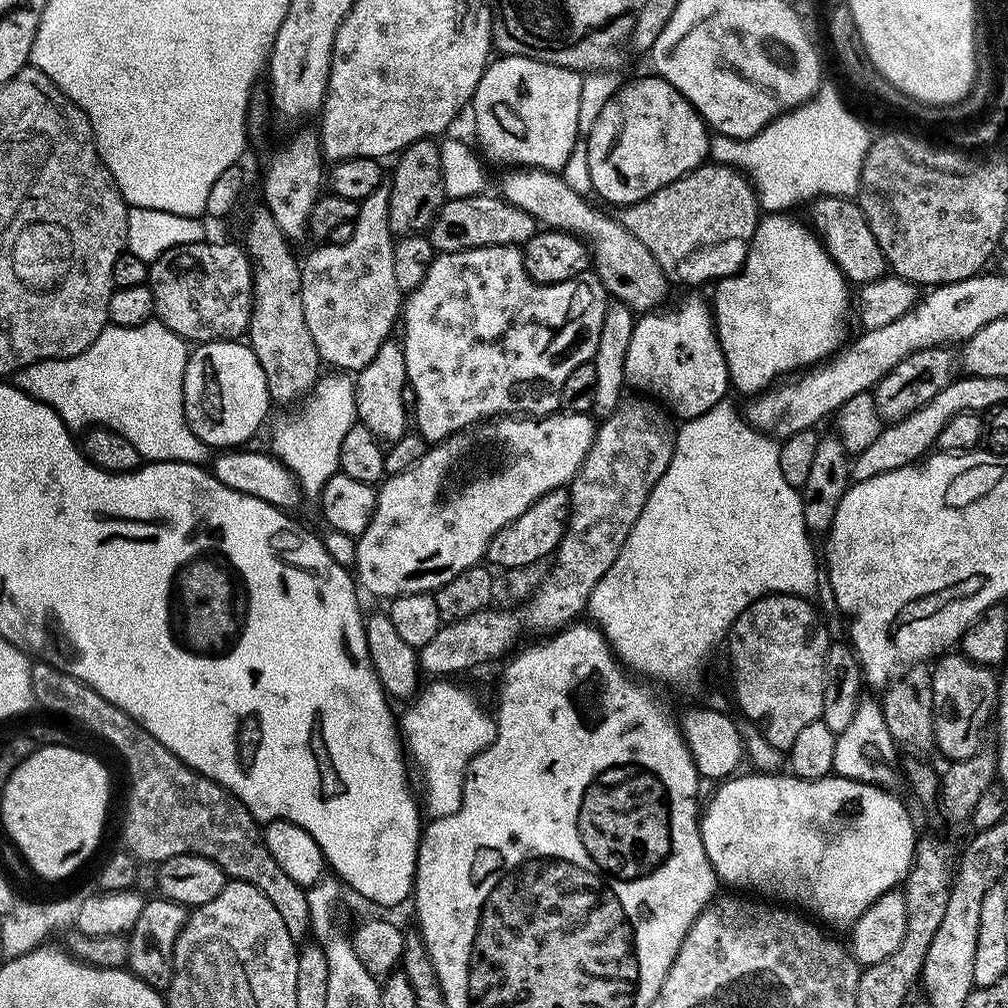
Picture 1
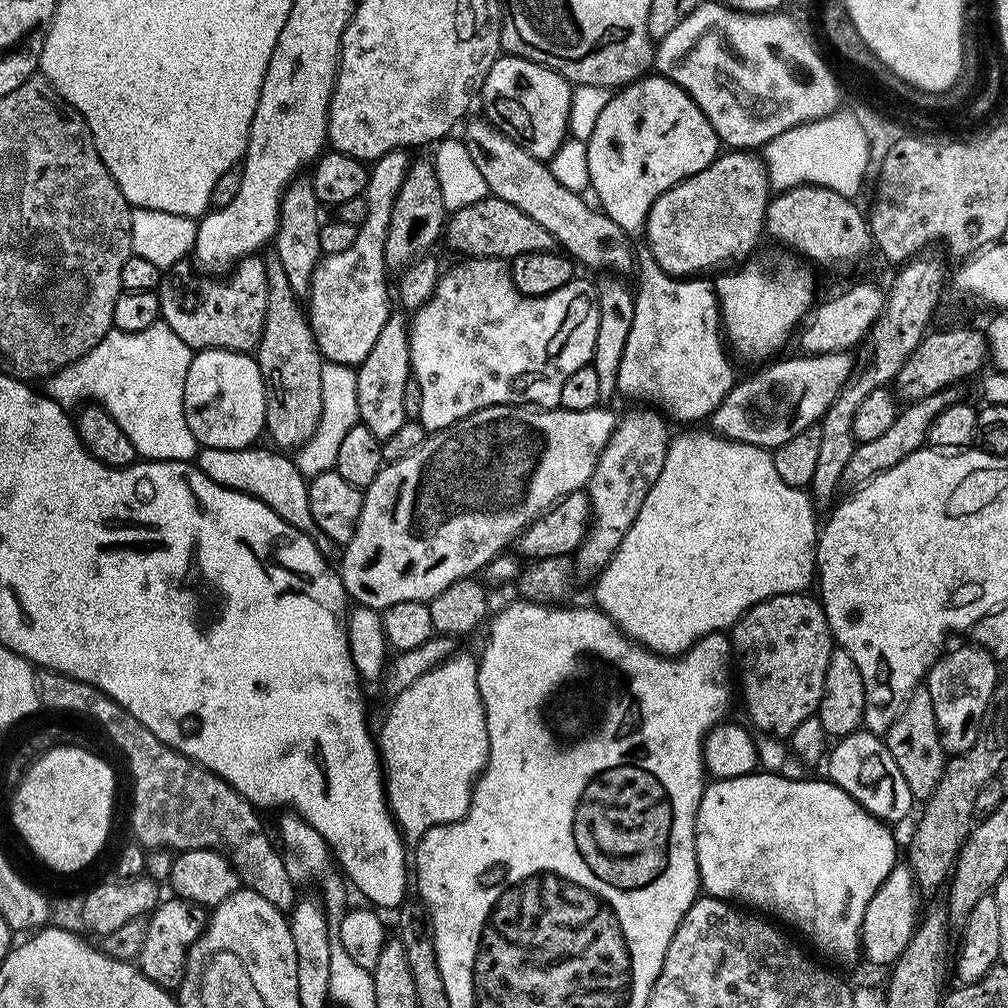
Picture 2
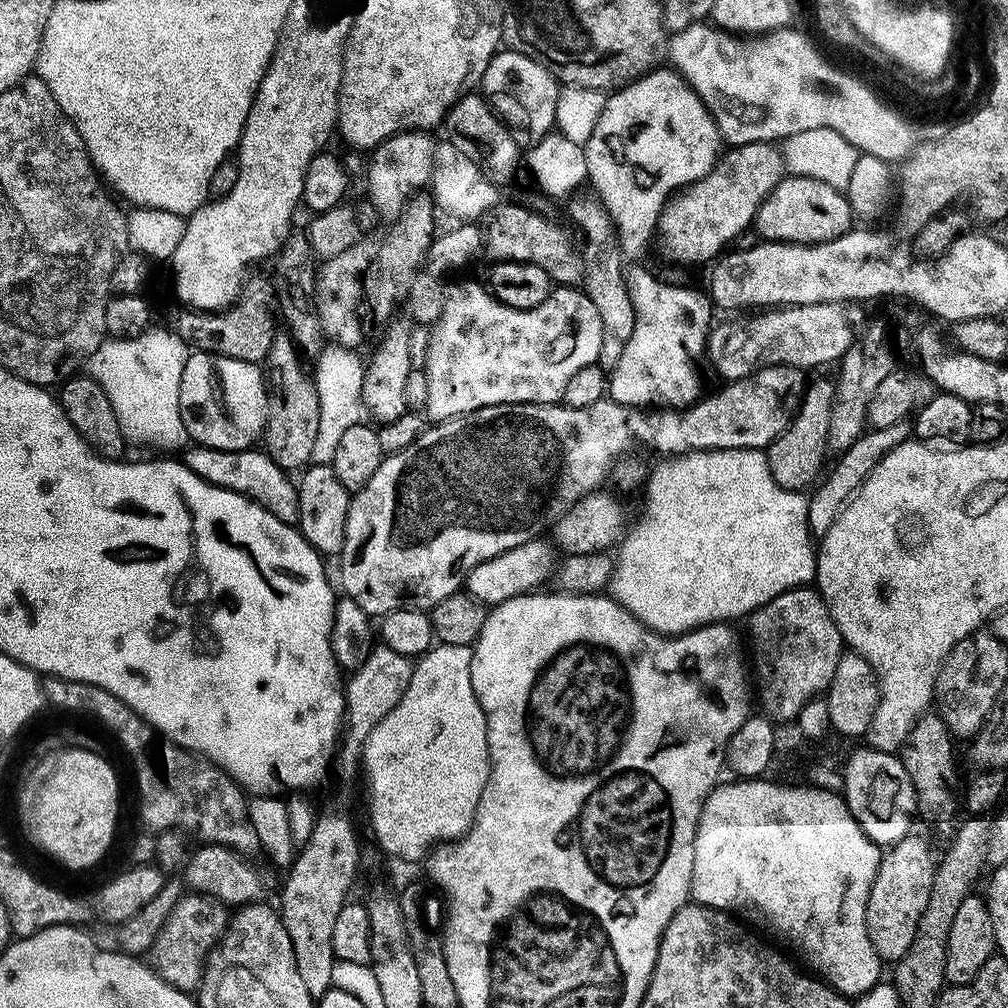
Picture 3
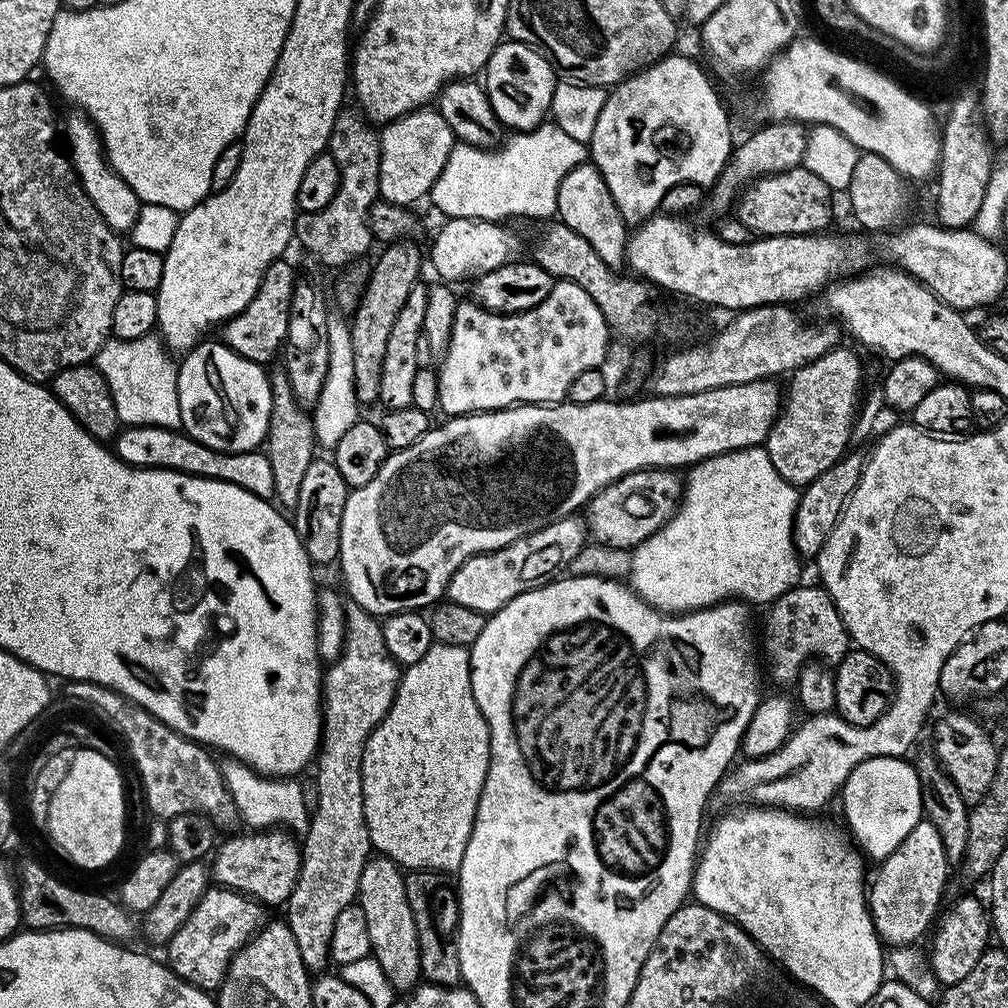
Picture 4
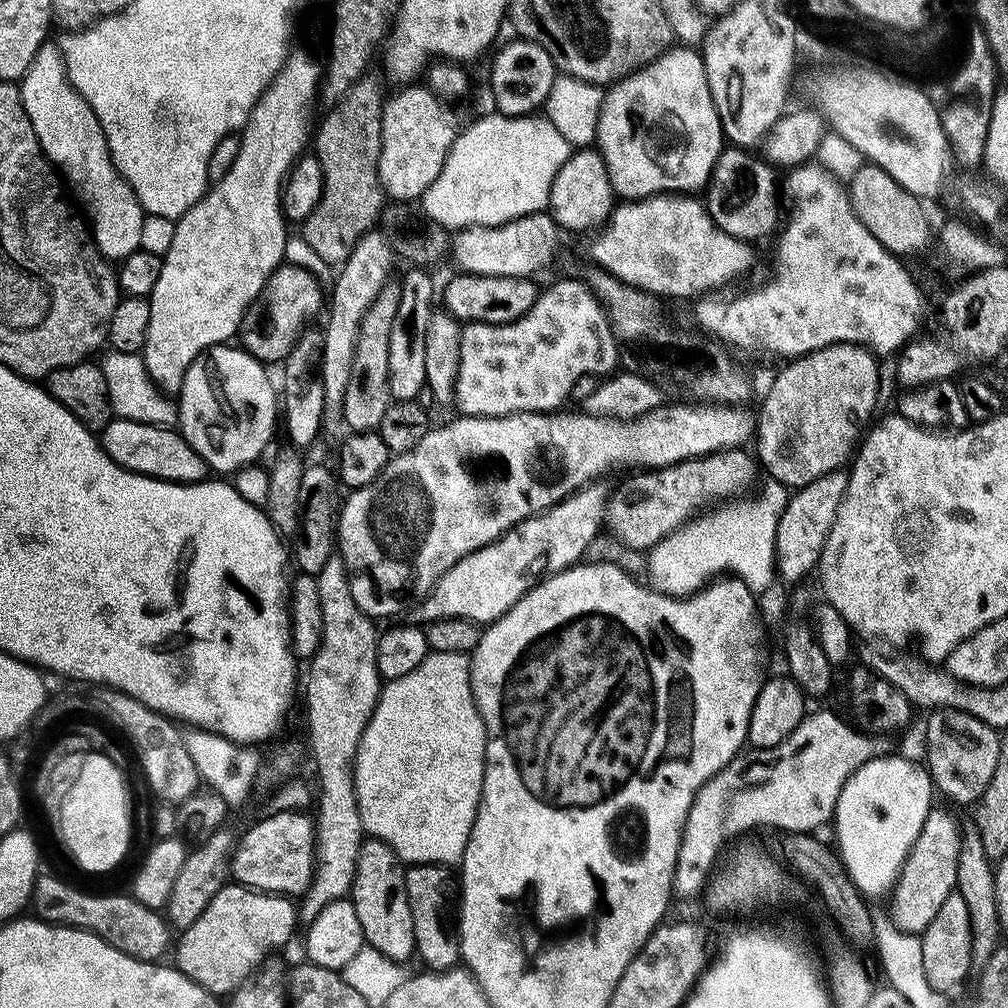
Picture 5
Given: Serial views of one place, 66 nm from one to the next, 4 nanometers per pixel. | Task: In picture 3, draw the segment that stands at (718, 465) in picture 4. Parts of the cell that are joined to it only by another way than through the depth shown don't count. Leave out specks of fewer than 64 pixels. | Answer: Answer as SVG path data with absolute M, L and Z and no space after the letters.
M715 448L714 450L706 450L705 452L685 452L683 456L664 458L661 459L661 461L661 464L658 465L657 468L653 467L651 469L650 475L646 481L646 489L648 488L648 509L645 510L644 517L637 522L636 529L634 529L633 532L631 529L631 531L623 537L622 543L619 545L618 551L620 551L620 557L618 555L615 557L614 567L612 569L612 579L610 581L610 595L613 600L617 600L618 603L630 609L630 611L634 613L634 615L638 617L643 624L647 624L648 627L653 628L656 632L679 634L682 632L688 632L692 628L700 628L704 624L732 622L735 621L735 616L741 616L741 618L747 617L749 614L755 612L756 609L761 608L761 606L766 602L770 602L774 598L778 598L778 594L782 594L790 588L799 588L813 583L816 575L817 549L814 547L814 537L808 527L808 496L800 490L783 488L779 482L772 477L772 467L768 465L768 457L763 451L761 451L761 449L735 448L734 450L722 450L721 448Z

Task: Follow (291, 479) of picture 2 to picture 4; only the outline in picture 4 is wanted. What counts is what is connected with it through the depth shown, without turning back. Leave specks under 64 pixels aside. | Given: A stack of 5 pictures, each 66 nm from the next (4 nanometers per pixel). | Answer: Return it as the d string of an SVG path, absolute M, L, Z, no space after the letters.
M129 425L121 429L114 440L114 451L121 461L132 467L168 468L194 476L210 477L242 486L252 494L264 499L275 495L274 474L269 458L258 450L251 452L216 452L177 429Z

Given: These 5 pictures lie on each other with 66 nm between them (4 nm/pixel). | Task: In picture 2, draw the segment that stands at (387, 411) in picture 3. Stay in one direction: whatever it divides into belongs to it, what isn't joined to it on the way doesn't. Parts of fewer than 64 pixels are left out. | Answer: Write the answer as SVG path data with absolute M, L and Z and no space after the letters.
M393 311L386 326L382 326L378 338L370 354L355 369L356 397L358 398L359 423L365 424L380 441L390 438L402 426L402 422L410 419L408 404L404 399L410 392L410 377L412 375L412 359L410 358L410 342L408 333L410 320L403 311Z

